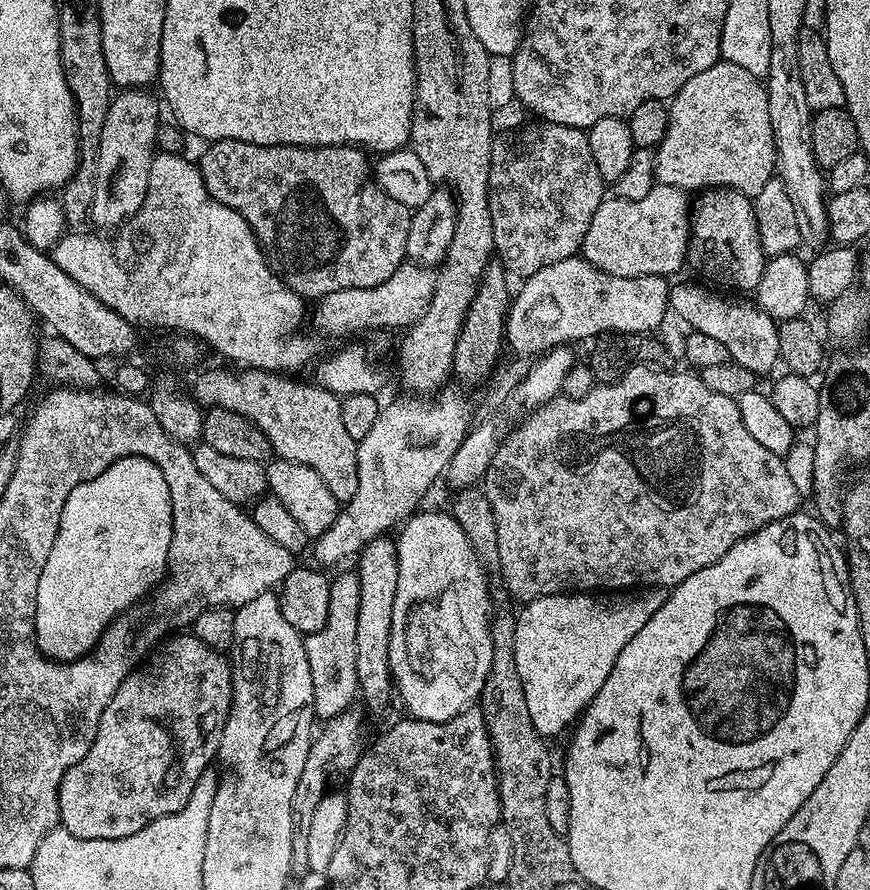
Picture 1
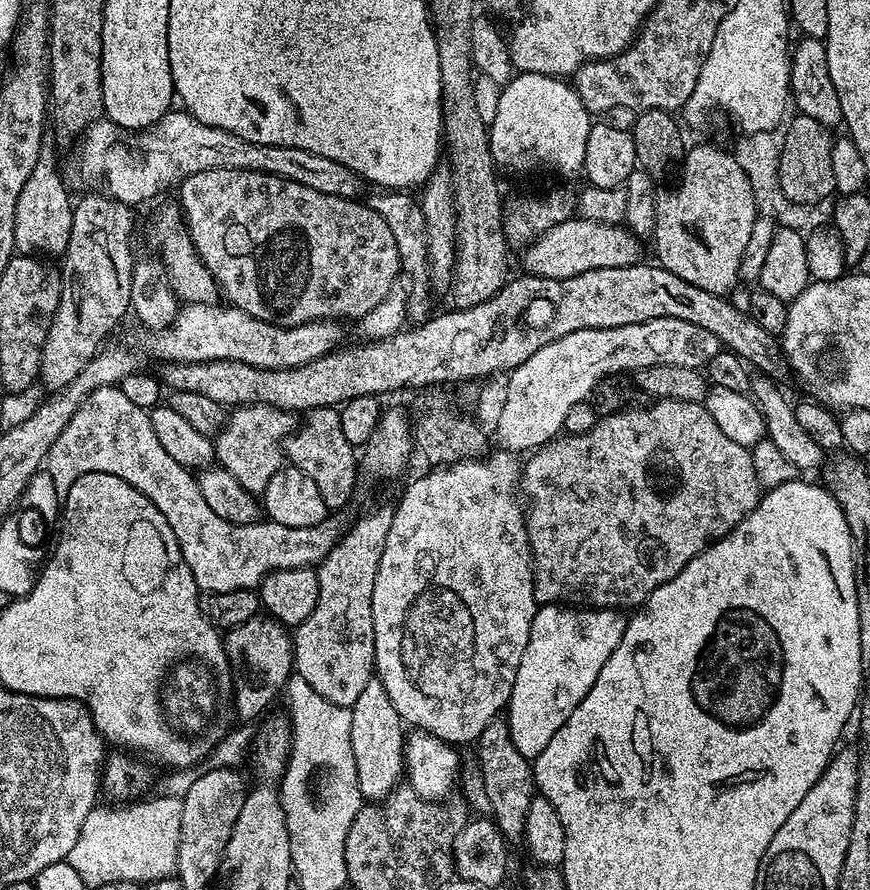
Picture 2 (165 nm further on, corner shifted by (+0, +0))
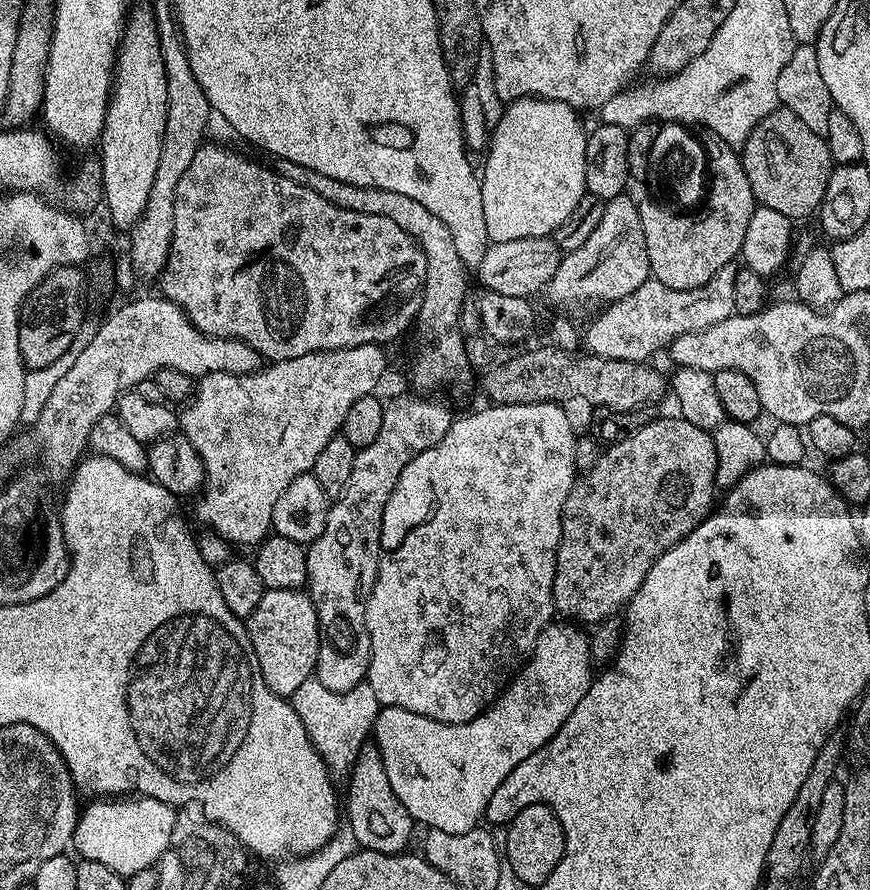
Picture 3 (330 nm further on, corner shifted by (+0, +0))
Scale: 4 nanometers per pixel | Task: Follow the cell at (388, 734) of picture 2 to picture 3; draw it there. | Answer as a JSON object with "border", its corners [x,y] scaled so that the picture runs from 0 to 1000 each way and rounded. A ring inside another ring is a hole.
{"border":[[[420,835],[409,855],[402,860],[400,875],[400,921],[410,949],[449,962],[463,958],[474,939],[476,922],[474,916],[462,906],[457,892],[453,892],[453,883],[448,883],[448,874],[444,872],[444,861],[439,856],[439,847],[431,835]]]}

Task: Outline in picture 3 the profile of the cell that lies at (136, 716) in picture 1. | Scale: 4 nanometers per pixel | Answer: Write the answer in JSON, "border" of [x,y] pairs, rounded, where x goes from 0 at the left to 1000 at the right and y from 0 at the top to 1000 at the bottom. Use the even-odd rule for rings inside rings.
{"border":[[[307,662],[292,690],[283,694],[283,704],[292,735],[297,735],[301,762],[306,762],[306,771],[315,780],[333,784],[347,766],[360,763],[368,729],[368,700],[363,678],[353,664]]]}

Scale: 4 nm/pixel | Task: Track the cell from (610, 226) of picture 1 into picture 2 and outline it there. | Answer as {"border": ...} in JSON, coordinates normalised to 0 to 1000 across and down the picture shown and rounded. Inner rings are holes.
{"border":[[[659,245],[637,254],[637,258],[628,258],[628,263],[601,280],[601,304],[608,310],[645,315],[674,303],[718,301],[732,296],[730,269],[721,255]]]}

